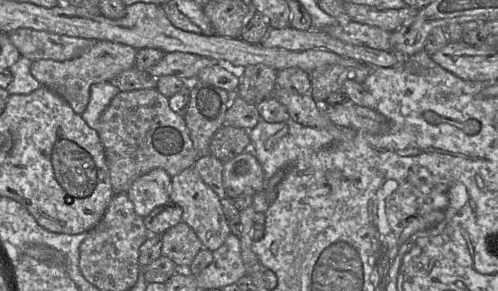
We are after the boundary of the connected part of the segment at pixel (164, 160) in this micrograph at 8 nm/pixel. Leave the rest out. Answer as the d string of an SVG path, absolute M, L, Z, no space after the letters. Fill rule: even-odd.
M157 88L125 91L117 94L102 112L97 133L105 150L114 194L127 193L131 184L138 177L153 169L161 168L173 177L184 169L192 167L199 158L187 130L184 117L170 109L169 98L161 94Z

